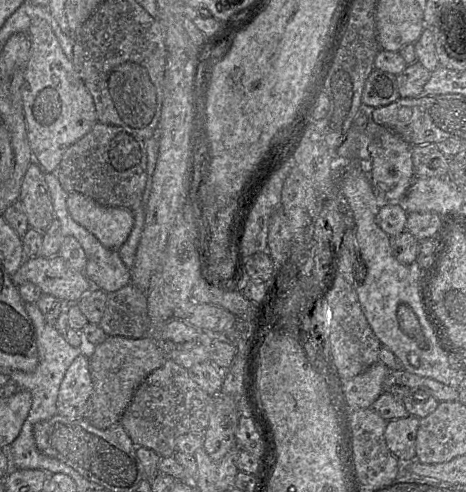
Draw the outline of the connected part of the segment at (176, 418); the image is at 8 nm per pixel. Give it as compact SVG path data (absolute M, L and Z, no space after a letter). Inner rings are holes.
M167 359L136 389L120 423L136 447L149 448L164 458L174 455L175 441L180 435L204 433L213 410L214 398L189 377L186 368Z

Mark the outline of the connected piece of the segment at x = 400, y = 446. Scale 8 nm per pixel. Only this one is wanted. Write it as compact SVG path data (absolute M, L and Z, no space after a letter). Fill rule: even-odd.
M413 415L387 421L384 432L387 447L402 464L416 459L418 427L419 418Z

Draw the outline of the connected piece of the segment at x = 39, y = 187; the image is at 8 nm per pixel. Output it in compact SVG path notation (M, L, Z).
M33 162L24 176L19 196L30 228L45 233L55 218L44 171Z

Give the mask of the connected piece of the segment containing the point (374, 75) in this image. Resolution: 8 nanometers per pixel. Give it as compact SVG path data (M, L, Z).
M374 68L365 81L362 104L374 109L389 105L399 98L396 75Z

